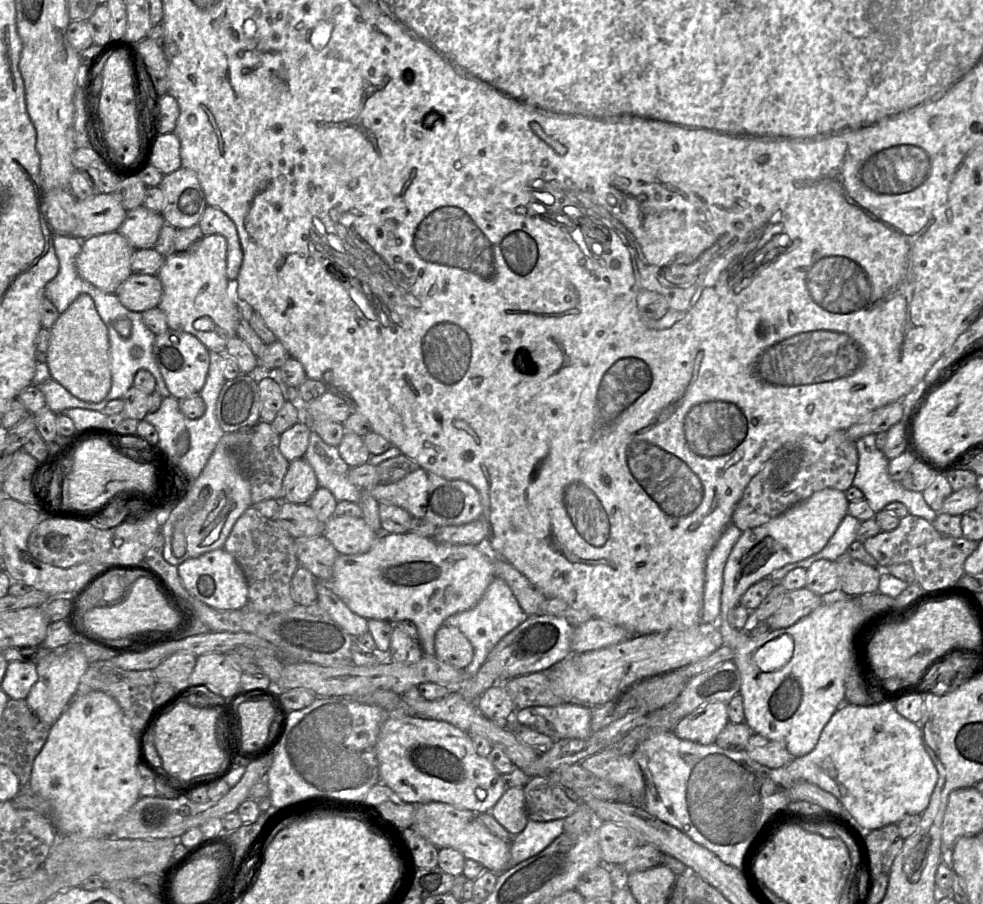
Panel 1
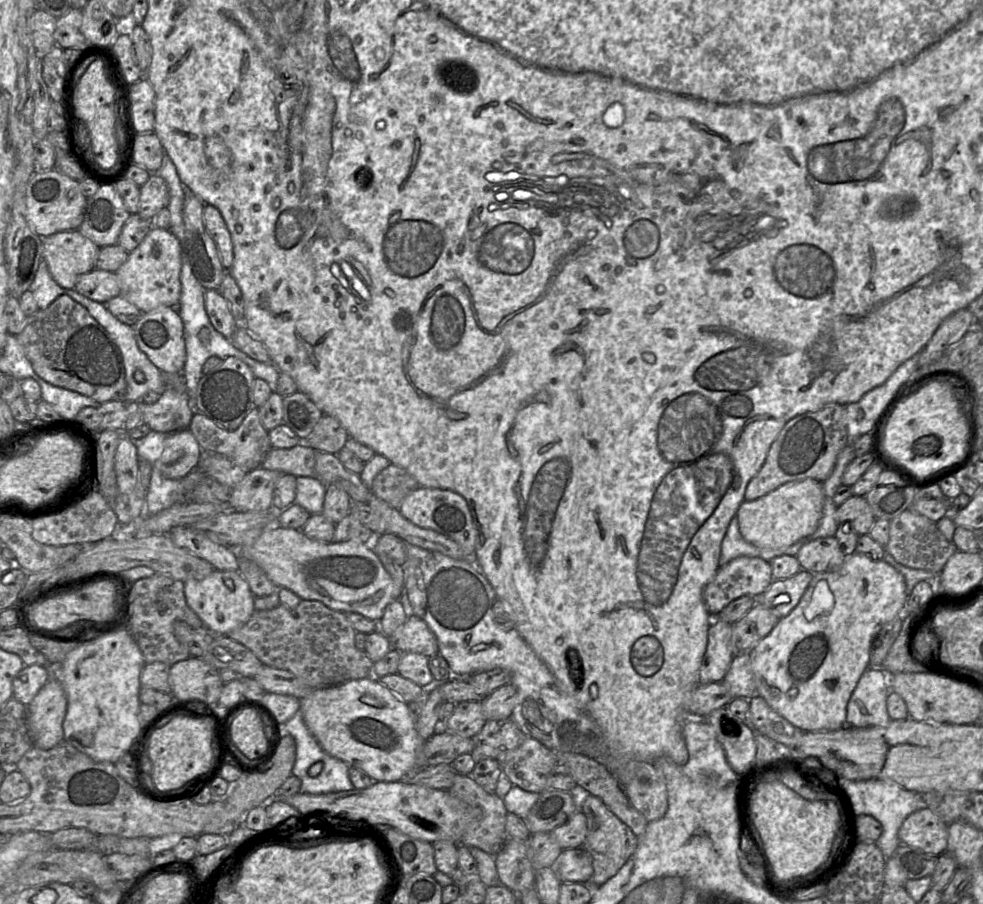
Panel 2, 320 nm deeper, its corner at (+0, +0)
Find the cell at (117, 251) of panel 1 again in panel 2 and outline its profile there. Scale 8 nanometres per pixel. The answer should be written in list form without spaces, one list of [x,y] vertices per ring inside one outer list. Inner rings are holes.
[[[78,230],[62,231],[42,237],[43,259],[55,282],[74,289],[77,278],[96,268],[98,247]]]

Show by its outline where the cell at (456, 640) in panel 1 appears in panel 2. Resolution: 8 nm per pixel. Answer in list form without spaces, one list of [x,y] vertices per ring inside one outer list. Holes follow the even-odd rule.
[[[411,615],[389,637],[392,648],[401,653],[415,652],[427,657],[439,654],[438,641],[428,624],[416,615]]]

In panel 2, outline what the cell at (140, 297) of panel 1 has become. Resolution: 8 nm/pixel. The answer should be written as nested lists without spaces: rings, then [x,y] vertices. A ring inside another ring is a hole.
[[[96,268],[80,275],[74,289],[83,296],[102,304],[121,294],[117,274]]]

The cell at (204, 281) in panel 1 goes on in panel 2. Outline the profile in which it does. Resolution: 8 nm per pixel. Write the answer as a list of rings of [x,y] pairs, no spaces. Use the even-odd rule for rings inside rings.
[[[151,227],[143,241],[115,272],[120,282],[120,295],[143,313],[159,306],[177,307],[181,293],[181,265],[182,246],[178,238],[168,229]]]

